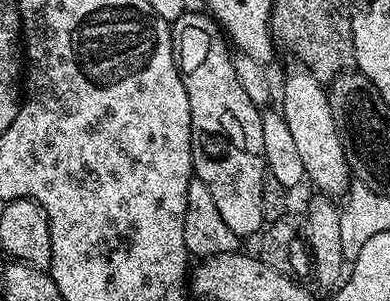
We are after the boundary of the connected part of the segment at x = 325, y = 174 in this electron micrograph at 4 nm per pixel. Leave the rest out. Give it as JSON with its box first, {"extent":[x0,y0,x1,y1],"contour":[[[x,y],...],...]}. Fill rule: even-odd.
{"extent":[279,71,351,198],"contour":[[[296,71],[286,78],[285,85],[281,88],[279,111],[284,116],[287,127],[291,129],[292,140],[299,150],[308,183],[313,183],[318,193],[337,198],[340,192],[342,195],[348,189],[351,173],[339,130],[335,126],[335,118],[331,114],[329,94],[310,72]]]}

